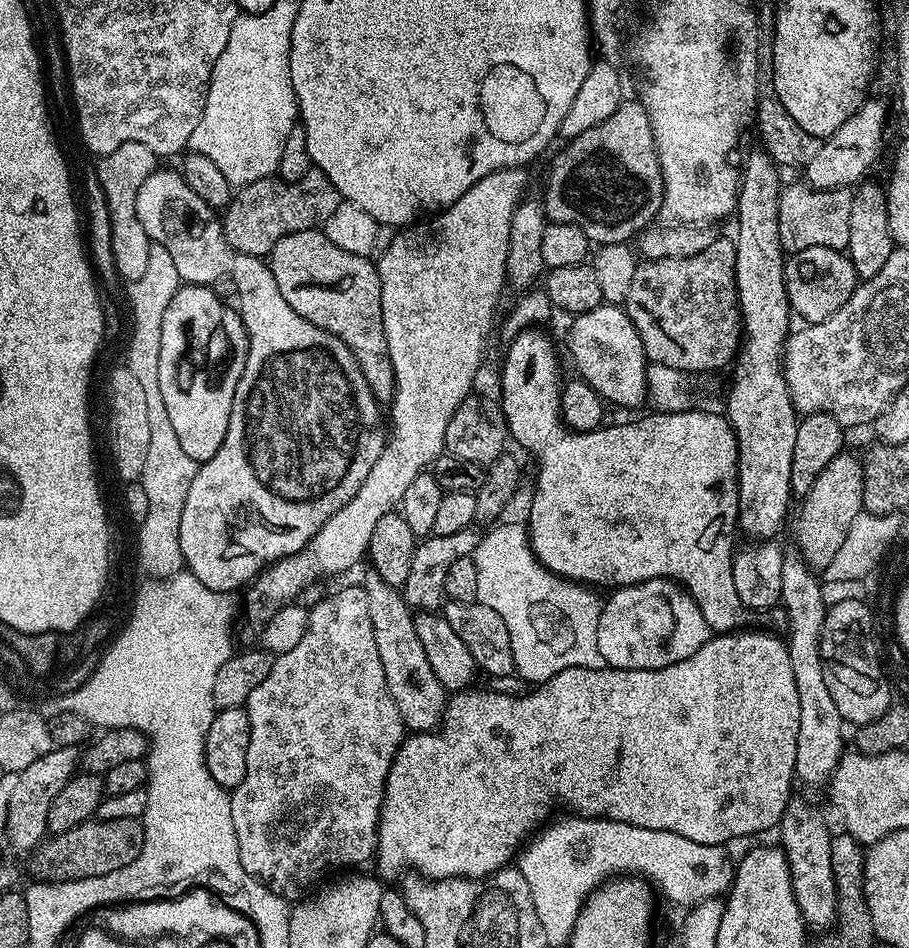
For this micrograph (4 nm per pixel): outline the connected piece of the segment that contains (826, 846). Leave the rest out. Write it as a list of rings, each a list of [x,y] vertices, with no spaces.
[[[799,798],[793,799],[787,810],[784,811],[784,817],[780,819],[778,825],[779,832],[778,844],[784,849],[784,856],[788,859],[794,886],[794,898],[798,902],[798,910],[802,914],[805,925],[809,929],[831,929],[838,920],[834,866],[830,858],[833,833],[828,832],[823,818],[810,805],[803,804]]]

